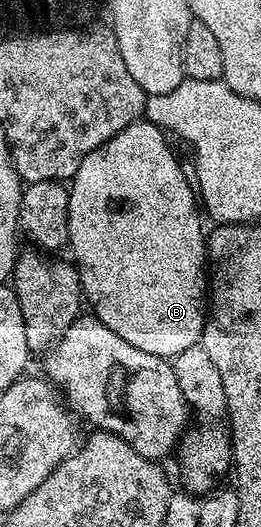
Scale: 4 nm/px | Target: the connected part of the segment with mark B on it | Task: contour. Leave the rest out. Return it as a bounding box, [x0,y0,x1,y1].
[67,119,210,359]

